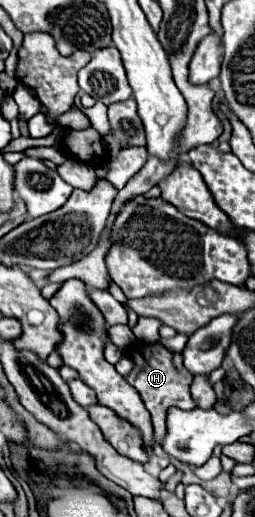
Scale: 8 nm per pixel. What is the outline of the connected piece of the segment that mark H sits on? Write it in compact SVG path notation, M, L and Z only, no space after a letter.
M133 341L129 345L129 349L125 351L131 359L133 359L133 369L127 375L127 383L131 387L135 387L135 391L141 395L147 411L151 413L151 423L153 423L153 431L155 431L155 445L163 443L163 435L167 433L167 411L171 407L179 407L183 411L195 409L195 401L189 393L191 387L191 375L189 371L183 367L183 355L181 353L173 353L169 351L165 345L161 343L145 343L145 341Z

